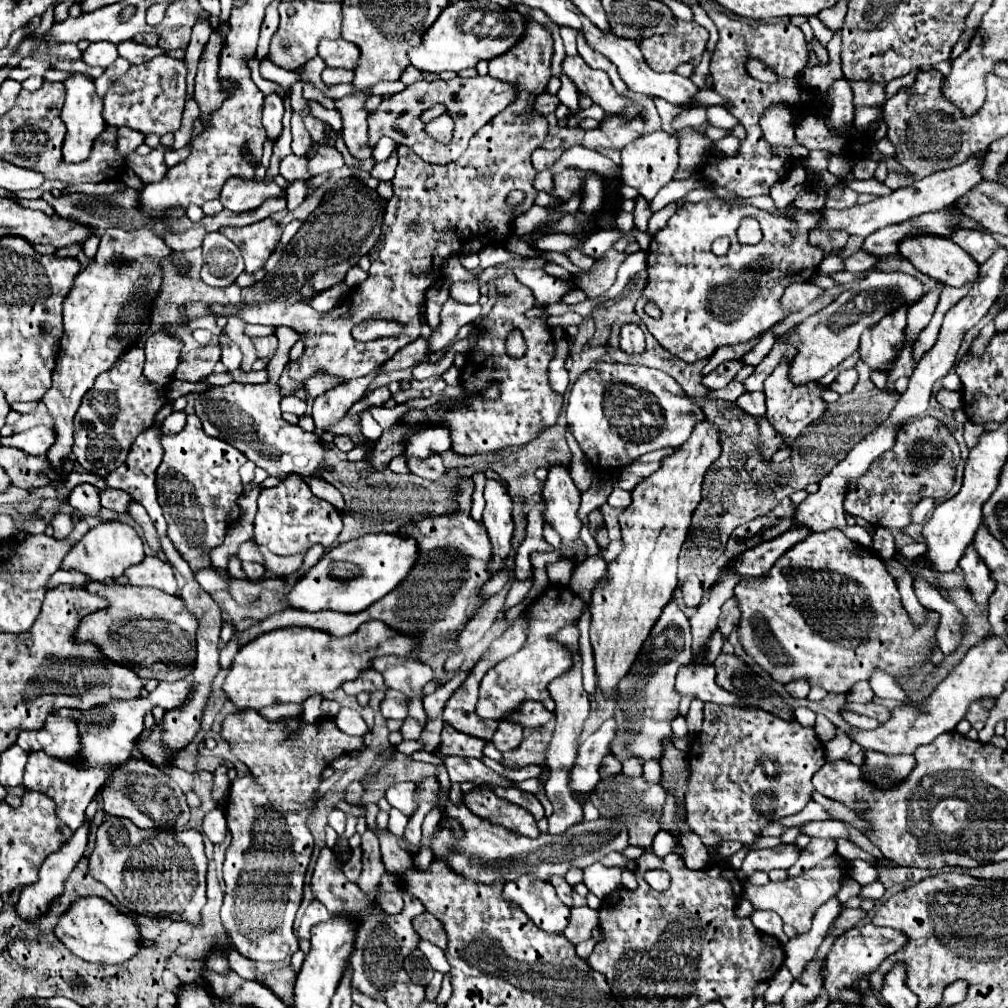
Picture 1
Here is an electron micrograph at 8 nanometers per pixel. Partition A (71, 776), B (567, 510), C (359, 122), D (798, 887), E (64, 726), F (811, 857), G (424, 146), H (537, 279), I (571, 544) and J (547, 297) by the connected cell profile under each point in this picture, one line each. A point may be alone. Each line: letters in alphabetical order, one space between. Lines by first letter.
A
B I
C
D
E
F
G
H J

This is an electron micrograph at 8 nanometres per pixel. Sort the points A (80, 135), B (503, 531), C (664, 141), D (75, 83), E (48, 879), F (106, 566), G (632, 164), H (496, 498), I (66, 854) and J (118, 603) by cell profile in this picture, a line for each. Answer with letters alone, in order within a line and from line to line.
A D
B H
C G
E I
F
J

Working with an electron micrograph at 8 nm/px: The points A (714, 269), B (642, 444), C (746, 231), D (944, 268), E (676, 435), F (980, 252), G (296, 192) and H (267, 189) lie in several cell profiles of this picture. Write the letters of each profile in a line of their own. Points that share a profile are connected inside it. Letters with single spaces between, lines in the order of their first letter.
A
B E
C
D
F
G
H

